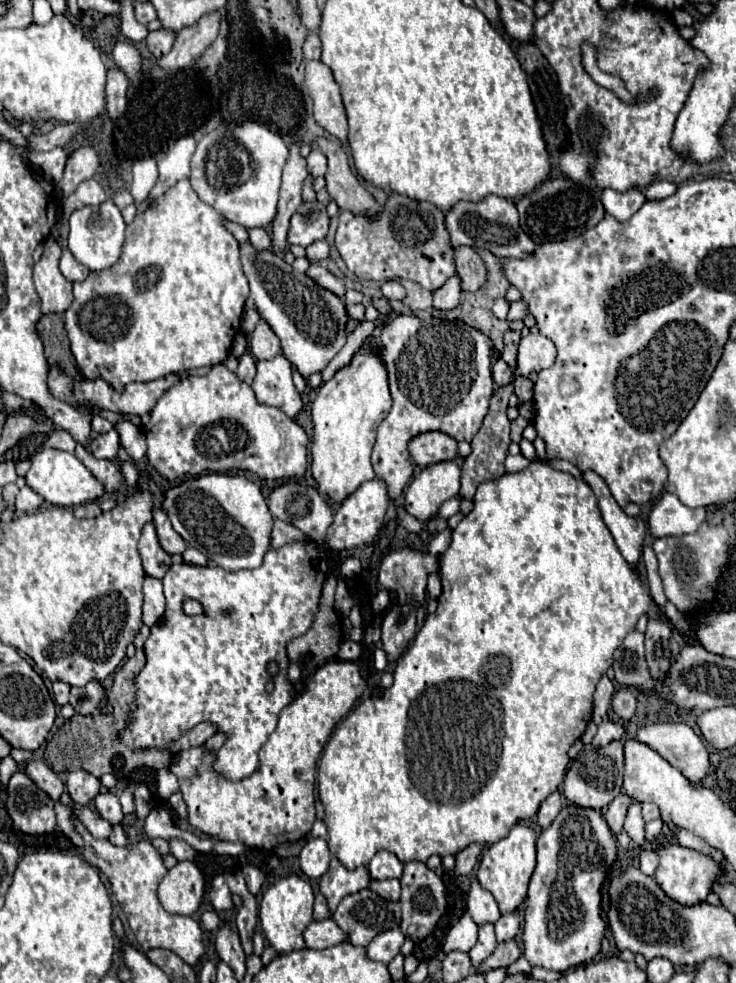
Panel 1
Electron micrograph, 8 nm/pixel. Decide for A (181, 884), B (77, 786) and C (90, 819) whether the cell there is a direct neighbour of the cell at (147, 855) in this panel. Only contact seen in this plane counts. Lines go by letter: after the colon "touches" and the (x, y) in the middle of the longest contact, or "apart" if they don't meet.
A: touches (161, 903)
B: touches (70, 797)
C: touches (85, 825)

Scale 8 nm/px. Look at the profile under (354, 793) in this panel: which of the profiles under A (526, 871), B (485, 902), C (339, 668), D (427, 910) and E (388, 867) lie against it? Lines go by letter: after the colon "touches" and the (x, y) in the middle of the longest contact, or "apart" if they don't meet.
A: touches (506, 833)
B: apart
C: touches (327, 742)
D: touches (415, 861)
E: touches (391, 853)

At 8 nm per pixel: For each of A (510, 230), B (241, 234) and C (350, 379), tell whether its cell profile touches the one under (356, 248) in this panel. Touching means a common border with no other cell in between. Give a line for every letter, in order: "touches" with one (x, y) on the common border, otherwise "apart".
A: touches (447, 231)
B: apart
C: apart

